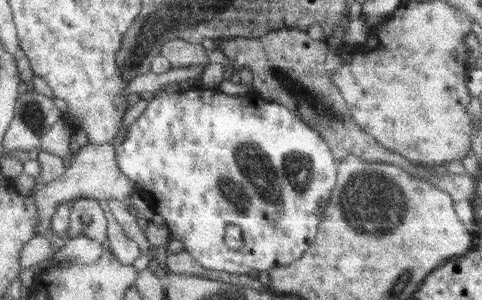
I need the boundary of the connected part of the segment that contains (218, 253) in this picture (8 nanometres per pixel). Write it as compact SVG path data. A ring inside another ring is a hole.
M196 88L183 92L160 93L158 97L149 98L149 105L142 116L128 127L128 135L123 143L117 146L118 163L120 169L132 181L137 183L138 193L149 204L153 213L159 213L171 229L173 239L182 241L184 250L190 253L200 266L213 271L226 272L228 274L249 274L250 271L270 272L278 265L286 266L294 263L302 257L317 236L320 217L326 209L331 191L337 182L337 164L328 144L322 136L303 122L293 111L279 103L262 99L262 96L254 91L248 91L243 96L226 95L218 89ZM228 224L234 224L242 229L246 241L238 251L228 249L224 243L224 229Z

